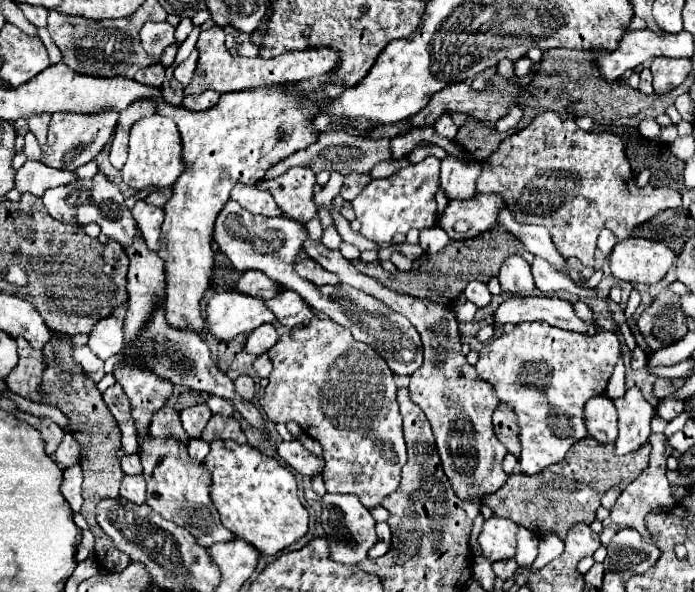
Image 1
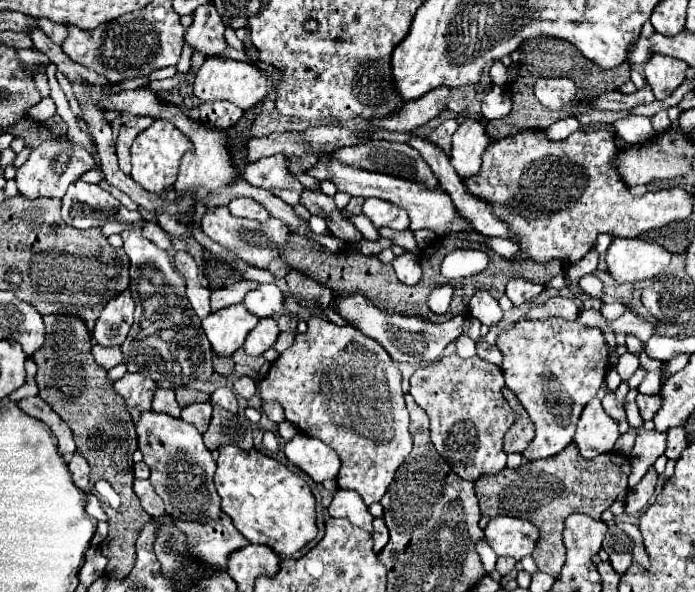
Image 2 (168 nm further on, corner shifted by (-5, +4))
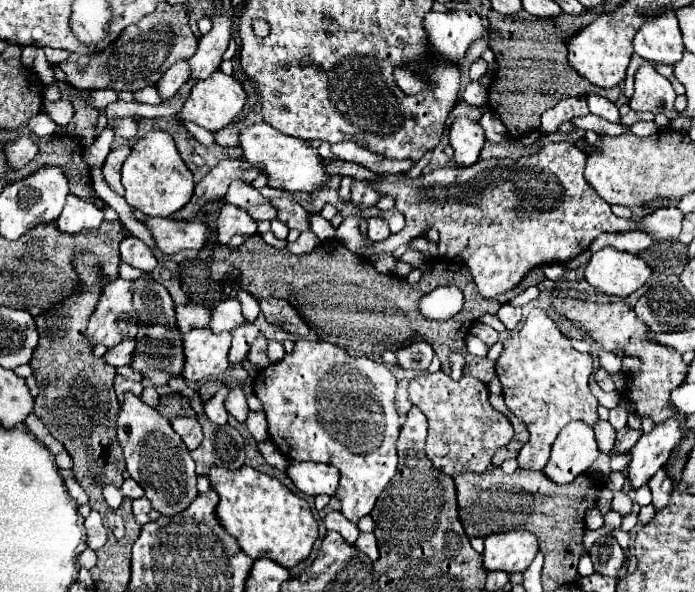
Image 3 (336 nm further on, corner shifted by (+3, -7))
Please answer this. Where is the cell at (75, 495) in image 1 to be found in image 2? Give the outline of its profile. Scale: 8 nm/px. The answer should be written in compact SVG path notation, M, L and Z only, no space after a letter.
M93 493L87 494L87 502L86 502L86 512L94 517L96 520L108 522L108 517L102 509L102 505L100 505L100 501L98 501L98 497Z

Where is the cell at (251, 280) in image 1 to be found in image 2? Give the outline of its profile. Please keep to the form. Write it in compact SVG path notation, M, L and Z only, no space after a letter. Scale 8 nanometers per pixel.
M238 281L238 283L230 285L230 287L212 291L212 293L210 293L210 307L212 307L210 313L240 303L242 297L244 297L250 289L254 289L254 285L258 285L258 283L256 283L256 281Z

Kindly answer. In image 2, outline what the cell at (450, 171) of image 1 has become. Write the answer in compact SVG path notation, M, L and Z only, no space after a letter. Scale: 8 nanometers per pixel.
M464 119L452 137L450 163L460 177L470 177L478 173L482 163L482 153L490 145L486 133L486 123L480 119Z

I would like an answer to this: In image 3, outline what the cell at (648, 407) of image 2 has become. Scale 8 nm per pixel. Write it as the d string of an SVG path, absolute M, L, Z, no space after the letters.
M630 426L620 428L618 436L616 436L616 446L614 446L612 452L628 452L636 444L636 440L640 438L640 434L642 434L640 430L634 430Z

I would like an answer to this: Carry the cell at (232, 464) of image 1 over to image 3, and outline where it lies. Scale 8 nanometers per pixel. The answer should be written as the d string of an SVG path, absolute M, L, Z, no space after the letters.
M250 466L240 470L210 468L210 482L220 498L216 508L218 522L250 558L270 558L284 568L292 568L308 558L318 538L318 524L304 498L292 494L280 480Z

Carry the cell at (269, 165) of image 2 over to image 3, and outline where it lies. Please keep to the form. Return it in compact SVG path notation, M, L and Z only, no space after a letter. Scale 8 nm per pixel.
M240 180L240 182L232 182L224 200L228 204L234 204L242 210L246 210L254 220L274 220L274 206L268 198L264 198L260 194L258 188L252 186L252 182Z

